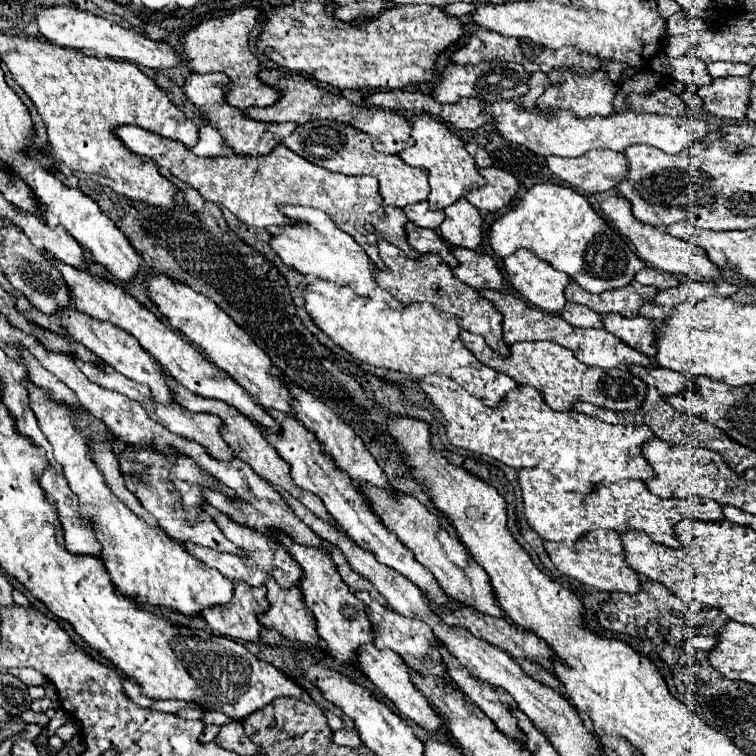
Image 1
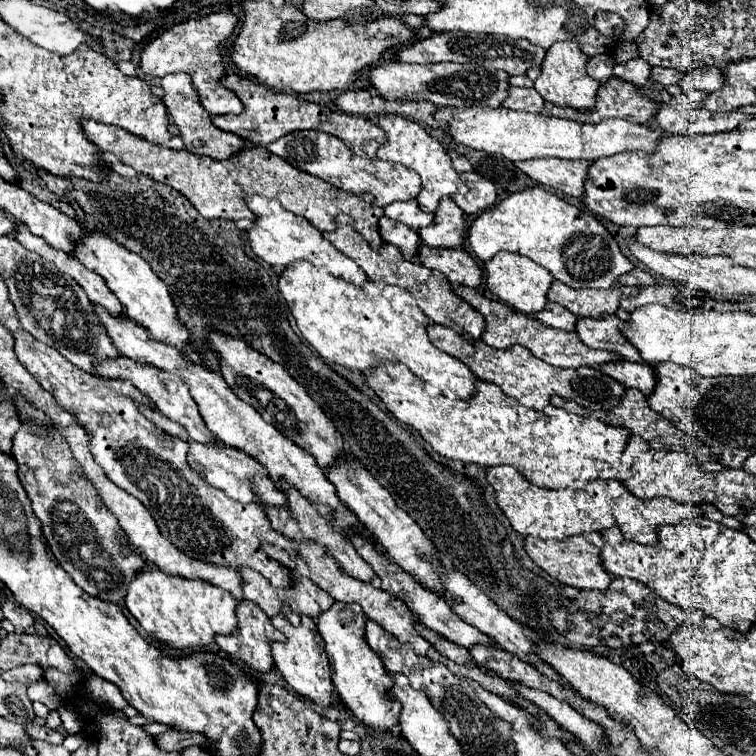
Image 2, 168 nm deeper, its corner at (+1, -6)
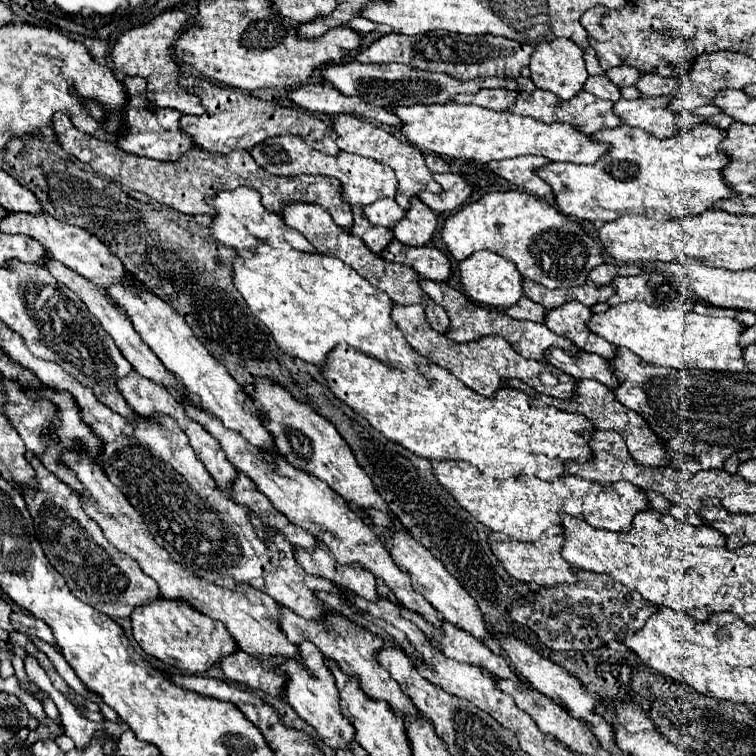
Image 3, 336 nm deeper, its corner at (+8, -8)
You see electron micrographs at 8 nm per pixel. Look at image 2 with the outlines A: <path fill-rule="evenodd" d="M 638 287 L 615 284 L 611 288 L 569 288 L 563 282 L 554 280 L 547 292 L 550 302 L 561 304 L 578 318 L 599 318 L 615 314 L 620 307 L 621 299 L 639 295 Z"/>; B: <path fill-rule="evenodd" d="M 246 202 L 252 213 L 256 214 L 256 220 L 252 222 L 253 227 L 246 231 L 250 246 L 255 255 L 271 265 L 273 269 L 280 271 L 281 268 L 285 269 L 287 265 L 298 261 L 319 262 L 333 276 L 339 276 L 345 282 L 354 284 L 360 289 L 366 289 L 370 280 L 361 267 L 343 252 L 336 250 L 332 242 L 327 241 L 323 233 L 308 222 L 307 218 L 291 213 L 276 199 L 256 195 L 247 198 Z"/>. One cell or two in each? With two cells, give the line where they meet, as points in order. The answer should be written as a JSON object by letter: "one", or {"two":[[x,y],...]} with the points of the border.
{"A":"one","B":"one"}

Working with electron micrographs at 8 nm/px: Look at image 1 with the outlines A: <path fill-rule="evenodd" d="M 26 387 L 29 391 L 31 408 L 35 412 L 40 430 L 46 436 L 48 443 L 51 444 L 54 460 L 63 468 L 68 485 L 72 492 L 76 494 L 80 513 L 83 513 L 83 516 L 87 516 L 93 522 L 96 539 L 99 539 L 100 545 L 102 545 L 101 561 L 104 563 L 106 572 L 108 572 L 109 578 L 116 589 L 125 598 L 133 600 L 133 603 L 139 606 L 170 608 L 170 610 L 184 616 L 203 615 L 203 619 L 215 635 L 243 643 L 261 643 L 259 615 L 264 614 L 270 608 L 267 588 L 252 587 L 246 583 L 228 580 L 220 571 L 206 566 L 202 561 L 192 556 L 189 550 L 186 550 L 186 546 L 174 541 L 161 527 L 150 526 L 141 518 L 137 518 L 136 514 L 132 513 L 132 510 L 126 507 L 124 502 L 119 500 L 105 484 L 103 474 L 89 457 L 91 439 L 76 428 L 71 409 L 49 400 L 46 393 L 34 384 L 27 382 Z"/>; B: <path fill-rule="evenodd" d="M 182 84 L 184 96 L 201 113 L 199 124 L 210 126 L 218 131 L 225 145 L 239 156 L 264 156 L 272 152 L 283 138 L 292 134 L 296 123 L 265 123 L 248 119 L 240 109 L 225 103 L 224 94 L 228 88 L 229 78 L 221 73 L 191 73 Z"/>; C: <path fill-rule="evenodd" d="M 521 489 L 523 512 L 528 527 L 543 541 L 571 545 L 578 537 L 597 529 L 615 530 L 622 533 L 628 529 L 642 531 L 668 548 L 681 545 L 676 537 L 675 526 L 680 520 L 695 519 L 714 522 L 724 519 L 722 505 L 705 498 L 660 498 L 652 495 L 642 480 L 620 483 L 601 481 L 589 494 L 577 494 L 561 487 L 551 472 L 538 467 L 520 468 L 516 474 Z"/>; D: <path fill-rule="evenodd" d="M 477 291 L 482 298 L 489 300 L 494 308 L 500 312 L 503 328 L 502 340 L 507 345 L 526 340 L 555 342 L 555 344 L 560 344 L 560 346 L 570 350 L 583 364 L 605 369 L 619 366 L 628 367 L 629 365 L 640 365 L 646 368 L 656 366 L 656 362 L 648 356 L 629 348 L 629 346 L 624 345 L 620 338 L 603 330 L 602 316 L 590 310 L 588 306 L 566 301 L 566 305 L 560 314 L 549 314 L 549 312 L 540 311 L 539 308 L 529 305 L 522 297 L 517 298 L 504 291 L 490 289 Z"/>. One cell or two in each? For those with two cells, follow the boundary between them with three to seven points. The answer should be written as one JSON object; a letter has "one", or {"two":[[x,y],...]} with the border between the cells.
{"A":{"two":[[234,582],[231,599],[227,603],[207,608],[203,614]]},"B":"one","C":"one","D":{"two":[[559,314],[565,321],[574,326],[601,328]]}}

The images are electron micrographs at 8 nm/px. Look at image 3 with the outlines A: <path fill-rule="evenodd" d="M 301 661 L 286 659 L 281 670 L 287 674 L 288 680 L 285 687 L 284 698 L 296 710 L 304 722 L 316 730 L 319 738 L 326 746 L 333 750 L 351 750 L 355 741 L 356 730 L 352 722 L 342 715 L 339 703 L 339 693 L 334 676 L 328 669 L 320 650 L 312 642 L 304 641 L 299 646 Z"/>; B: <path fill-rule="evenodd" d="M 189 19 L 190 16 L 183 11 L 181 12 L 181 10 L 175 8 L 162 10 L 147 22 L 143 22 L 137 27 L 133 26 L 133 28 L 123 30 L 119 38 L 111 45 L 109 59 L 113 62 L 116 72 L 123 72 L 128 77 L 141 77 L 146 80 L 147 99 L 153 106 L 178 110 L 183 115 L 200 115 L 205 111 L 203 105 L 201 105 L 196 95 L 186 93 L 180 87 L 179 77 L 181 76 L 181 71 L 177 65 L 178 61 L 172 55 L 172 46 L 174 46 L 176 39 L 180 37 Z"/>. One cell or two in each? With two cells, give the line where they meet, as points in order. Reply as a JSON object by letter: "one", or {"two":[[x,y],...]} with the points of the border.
{"A":"one","B":"one"}

